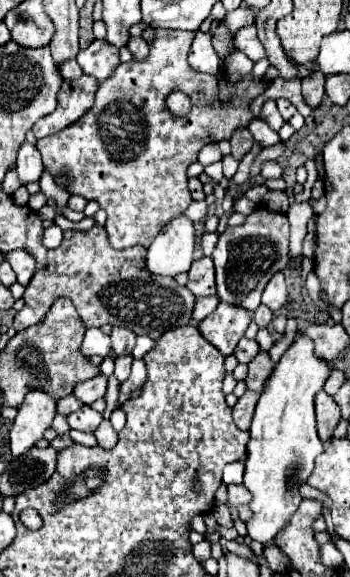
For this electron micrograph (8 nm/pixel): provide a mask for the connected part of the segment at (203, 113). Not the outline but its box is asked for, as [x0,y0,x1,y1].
[36,29,270,249]

